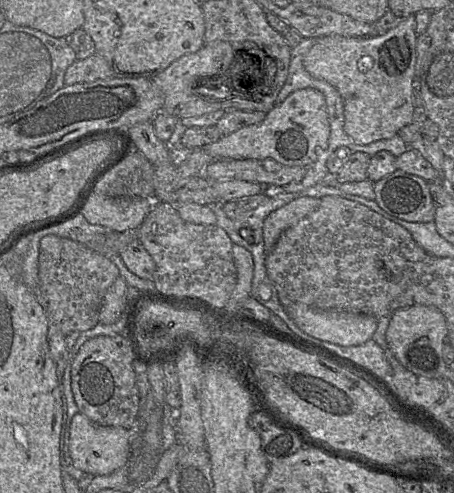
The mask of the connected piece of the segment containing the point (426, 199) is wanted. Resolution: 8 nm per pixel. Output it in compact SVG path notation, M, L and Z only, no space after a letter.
M397 169L374 183L375 201L387 213L407 222L432 222L435 206L429 182Z

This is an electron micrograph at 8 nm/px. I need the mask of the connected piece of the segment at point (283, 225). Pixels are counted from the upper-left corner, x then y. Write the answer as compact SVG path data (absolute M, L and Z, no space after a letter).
M299 197L283 207L271 212L263 223L263 239L266 255L269 253L281 234L297 224L301 219L318 208L321 199Z

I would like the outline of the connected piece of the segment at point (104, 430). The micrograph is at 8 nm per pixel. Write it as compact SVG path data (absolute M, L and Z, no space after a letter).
M77 412L70 423L67 451L70 463L75 469L89 475L109 475L125 467L130 460L128 431L119 426L98 425L84 414Z

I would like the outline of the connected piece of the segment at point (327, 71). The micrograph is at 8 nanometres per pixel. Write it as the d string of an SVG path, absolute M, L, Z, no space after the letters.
M410 15L378 36L332 34L314 38L313 46L304 57L304 67L314 78L337 89L344 103L344 131L357 144L391 138L412 122L412 80L419 35L415 15Z

